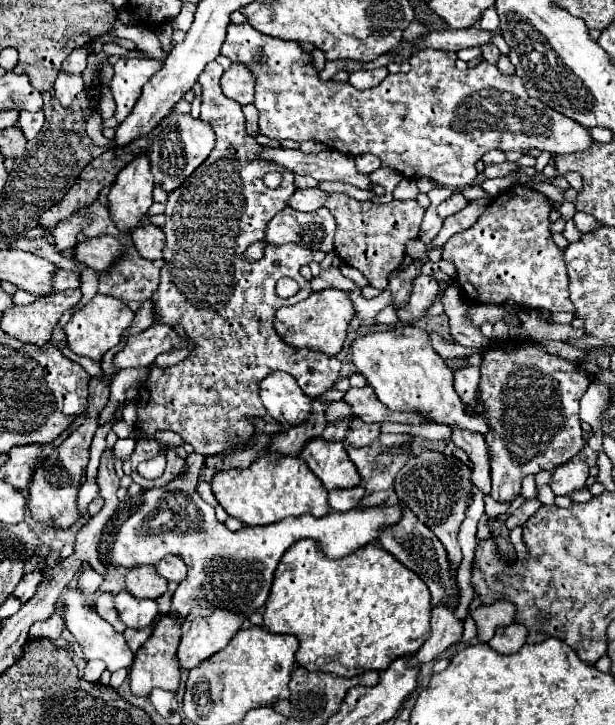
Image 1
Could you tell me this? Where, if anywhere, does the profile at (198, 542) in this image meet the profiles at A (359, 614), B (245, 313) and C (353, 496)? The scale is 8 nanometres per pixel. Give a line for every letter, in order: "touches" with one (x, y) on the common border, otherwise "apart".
A: touches (320, 553)
B: touches (162, 486)
C: touches (345, 511)

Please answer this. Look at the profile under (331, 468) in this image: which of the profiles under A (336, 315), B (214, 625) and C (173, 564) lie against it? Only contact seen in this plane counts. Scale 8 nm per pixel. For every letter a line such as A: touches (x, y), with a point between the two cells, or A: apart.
A: apart
B: apart
C: apart

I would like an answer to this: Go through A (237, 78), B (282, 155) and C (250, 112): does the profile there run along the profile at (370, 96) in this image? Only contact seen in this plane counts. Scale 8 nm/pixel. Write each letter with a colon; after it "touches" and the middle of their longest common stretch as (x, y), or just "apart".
A: touches (253, 76)
B: touches (341, 151)
C: touches (258, 116)

